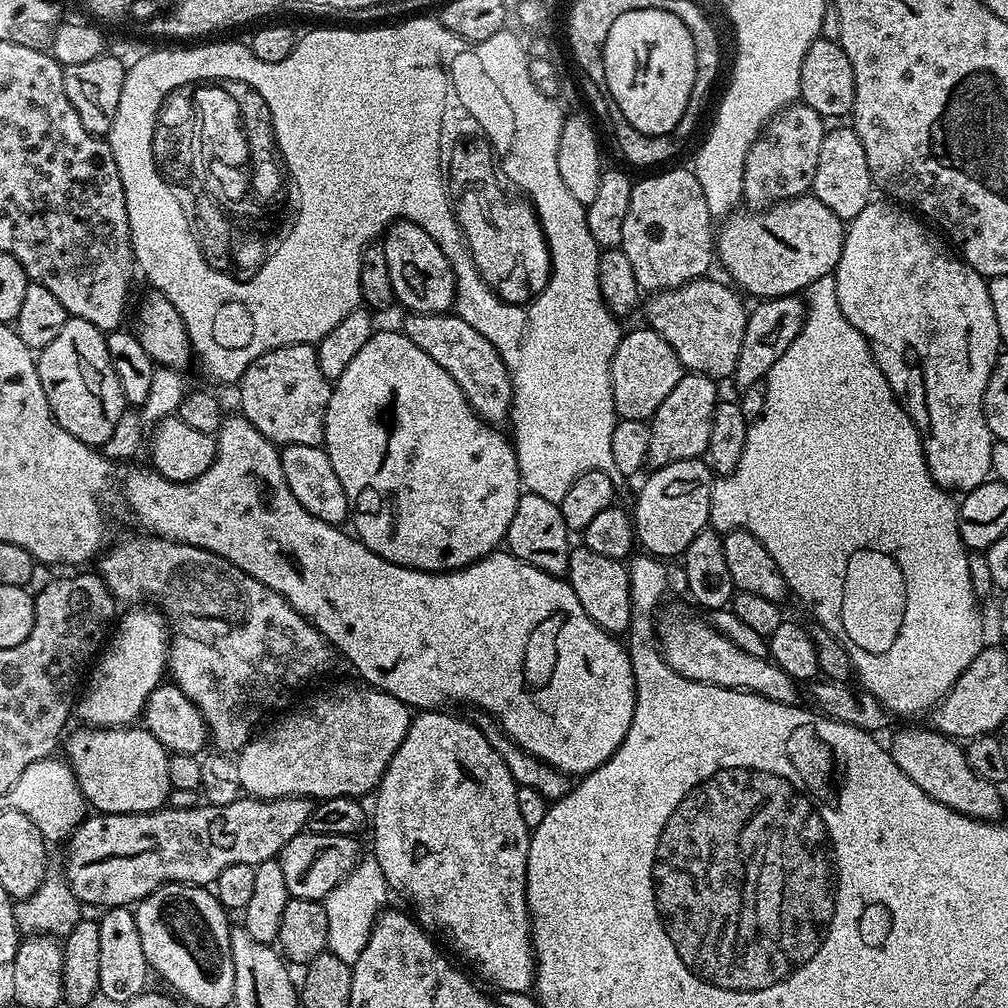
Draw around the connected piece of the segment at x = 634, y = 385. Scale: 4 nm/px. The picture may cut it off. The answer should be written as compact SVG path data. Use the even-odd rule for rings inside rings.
M647 326L636 328L633 332L625 331L612 359L612 393L617 417L647 421L655 416L666 394L678 386L681 375L682 365L678 354L674 354L670 342L666 342L662 334Z

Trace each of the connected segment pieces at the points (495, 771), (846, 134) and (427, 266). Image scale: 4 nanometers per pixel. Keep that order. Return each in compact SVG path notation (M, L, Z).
M420 710L412 717L412 724L406 730L406 738L402 738L402 746L390 758L390 766L386 766L384 776L380 779L380 787L374 793L376 799L376 816L371 817L372 844L376 847L374 859L382 866L382 874L386 874L386 882L393 893L405 896L416 907L415 919L421 928L431 930L441 941L445 940L454 951L468 964L476 964L480 976L488 984L493 984L500 992L528 992L536 979L536 958L532 950L532 921L528 919L528 841L530 829L522 822L522 814L518 814L518 785L506 770L506 762L486 742L482 730L475 723L459 720L451 716L448 710Z
M829 127L825 131L811 195L819 198L822 206L830 206L830 210L834 210L834 214L838 214L838 218L845 222L862 214L862 210L866 210L866 206L874 196L874 185L870 166L866 166L866 150L862 150L862 142L855 128Z
M400 220L390 224L382 236L382 247L386 254L386 267L390 269L390 286L394 286L395 303L408 308L409 313L414 312L446 312L456 302L456 275L442 250L438 250L438 242L409 220Z

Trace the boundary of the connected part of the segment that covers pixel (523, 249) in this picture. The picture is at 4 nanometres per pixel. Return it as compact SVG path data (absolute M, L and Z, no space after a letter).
M464 188L460 192L460 197L455 197L454 211L456 220L460 224L460 229L464 231L464 240L468 243L470 254L476 263L476 269L480 271L480 277L492 288L492 291L504 301L505 304L527 304L529 300L536 299L543 293L544 287L548 284L548 278L552 274L552 253L548 251L548 239L544 236L544 227L540 225L540 217L536 214L536 209L532 207L527 199L507 200L504 196L499 196L496 192L476 193L472 188Z

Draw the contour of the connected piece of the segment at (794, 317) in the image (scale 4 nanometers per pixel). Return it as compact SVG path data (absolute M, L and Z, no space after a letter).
M799 295L764 298L757 303L760 305L756 309L753 307L749 311L746 334L742 334L742 350L734 373L737 389L743 390L754 386L754 382L764 380L768 371L783 361L784 351L794 338L798 338L808 313L808 304L800 299Z

